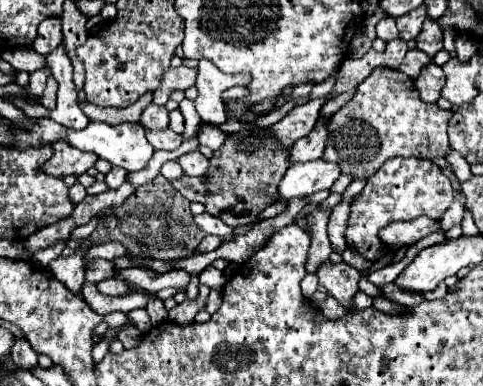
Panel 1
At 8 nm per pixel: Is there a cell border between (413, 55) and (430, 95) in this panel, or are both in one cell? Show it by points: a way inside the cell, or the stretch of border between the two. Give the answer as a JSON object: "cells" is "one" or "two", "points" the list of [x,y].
{"cells":"two","points":[[414,81],[418,78],[418,75],[421,74],[421,72],[427,66],[429,66],[430,63],[433,63]]}

